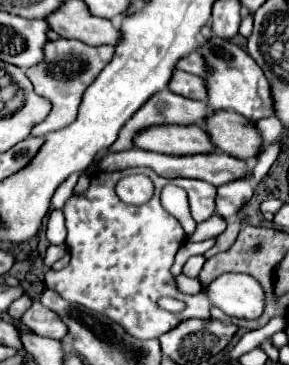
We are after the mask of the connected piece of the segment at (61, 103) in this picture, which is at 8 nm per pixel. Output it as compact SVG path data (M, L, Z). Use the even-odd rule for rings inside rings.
M60 38L56 42L48 42L44 46L44 54L46 54L44 62L40 62L40 66L36 64L36 66L28 68L26 76L34 84L34 90L52 102L52 112L46 116L44 122L34 126L32 136L46 136L48 132L68 126L70 120L76 118L84 90L112 60L114 52L115 48L112 46L90 46L80 40L64 40L64 38ZM60 76L64 76L64 78L60 78Z

